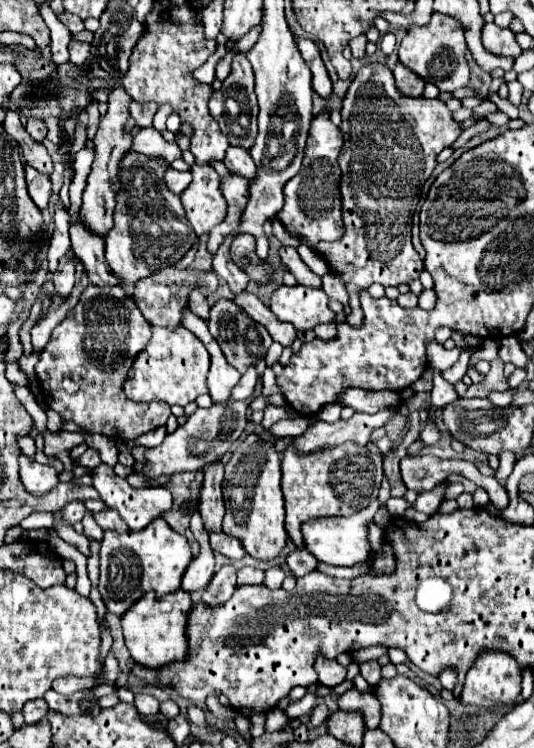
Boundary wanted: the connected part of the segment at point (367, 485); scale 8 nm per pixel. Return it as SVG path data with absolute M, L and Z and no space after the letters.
M340 445L338 449L324 449L322 453L296 455L294 449L288 449L280 461L282 467L282 493L286 501L286 531L292 543L298 549L304 549L302 523L308 519L320 517L348 517L374 499L378 499L380 483L384 477L382 469L384 455L370 455L366 447L358 449L356 445Z

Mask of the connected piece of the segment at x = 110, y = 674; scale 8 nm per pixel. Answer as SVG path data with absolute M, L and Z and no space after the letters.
M112 651L108 653L108 657L106 657L104 663L106 663L106 677L104 677L104 683L114 683L116 677L118 677L118 661L114 659Z

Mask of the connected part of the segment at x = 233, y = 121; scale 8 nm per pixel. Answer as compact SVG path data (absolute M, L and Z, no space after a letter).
M236 53L232 61L232 73L222 83L222 89L212 93L208 101L210 115L218 121L222 133L228 137L230 145L242 147L250 151L250 147L256 141L256 117L258 117L258 103L254 93L254 73L250 69L250 63L246 61L246 53Z

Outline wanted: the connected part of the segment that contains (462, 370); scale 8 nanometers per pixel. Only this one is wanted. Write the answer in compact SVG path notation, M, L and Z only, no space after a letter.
M482 341L478 343L478 345L473 349L473 351L469 349L463 349L460 354L460 359L450 367L450 369L446 369L446 371L442 371L442 377L448 381L448 383L458 383L458 381L462 381L462 377L466 375L466 369L468 369L468 364L470 361L470 357L473 353L477 352L482 346Z

